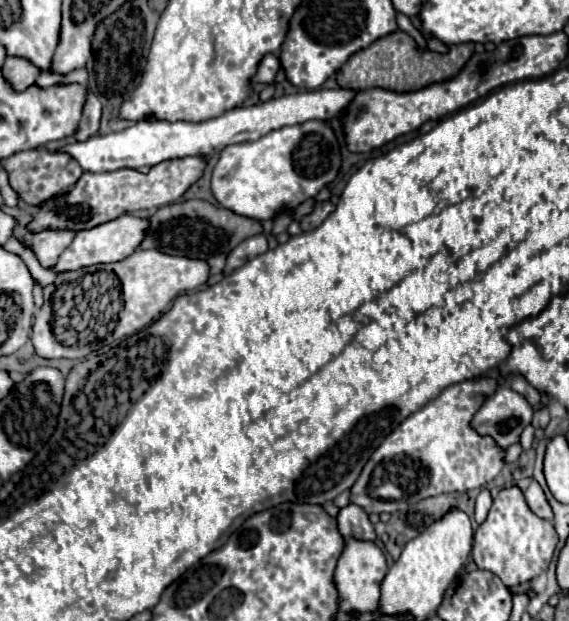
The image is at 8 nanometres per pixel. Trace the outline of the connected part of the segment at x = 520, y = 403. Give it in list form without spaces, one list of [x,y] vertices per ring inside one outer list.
[[[499,387],[489,395],[479,411],[473,415],[471,425],[479,435],[489,435],[499,449],[519,443],[521,431],[531,423],[533,409],[527,399],[509,387]]]

